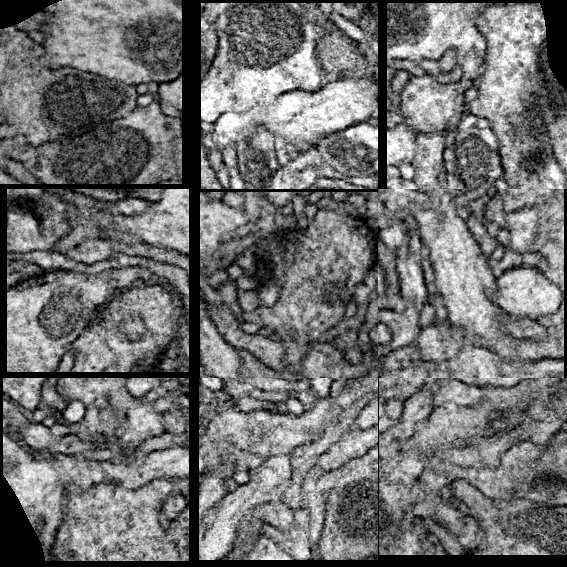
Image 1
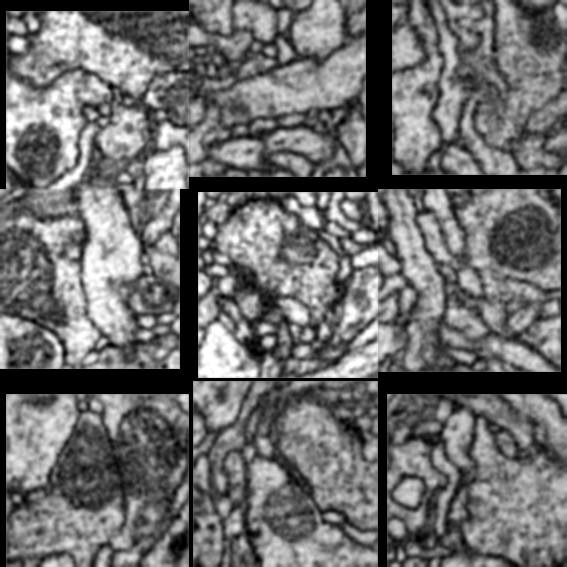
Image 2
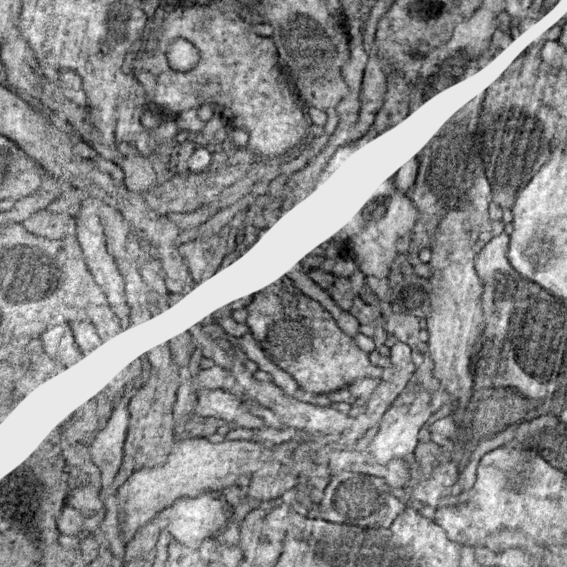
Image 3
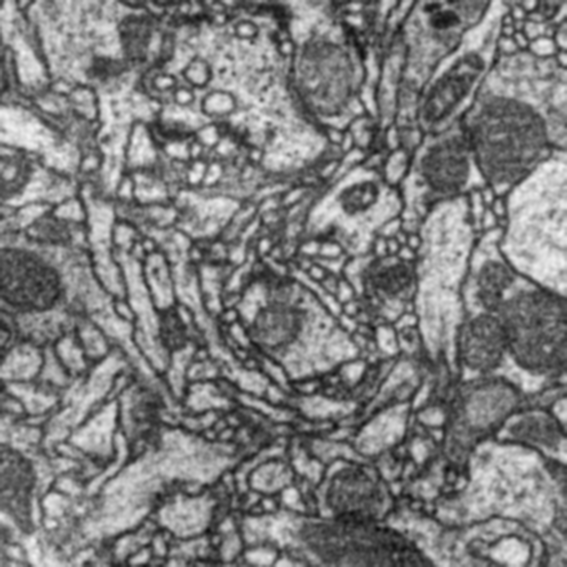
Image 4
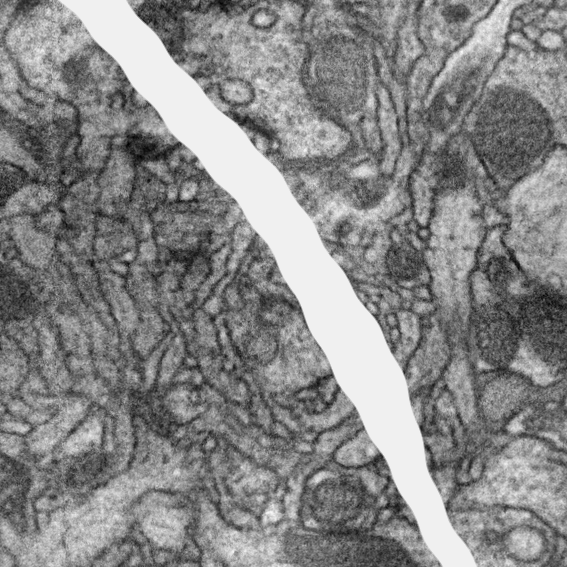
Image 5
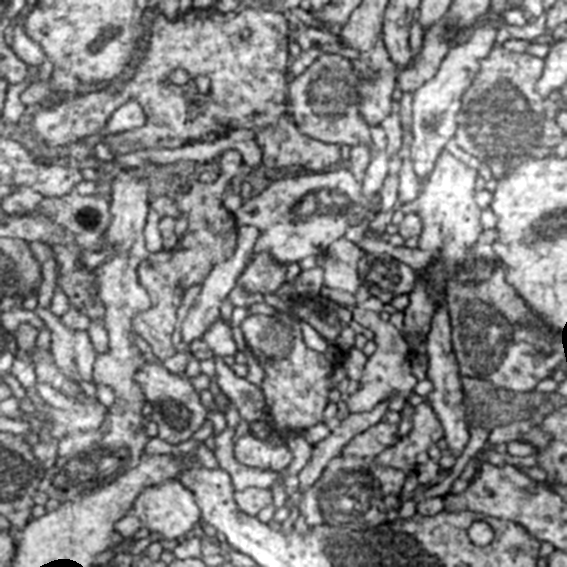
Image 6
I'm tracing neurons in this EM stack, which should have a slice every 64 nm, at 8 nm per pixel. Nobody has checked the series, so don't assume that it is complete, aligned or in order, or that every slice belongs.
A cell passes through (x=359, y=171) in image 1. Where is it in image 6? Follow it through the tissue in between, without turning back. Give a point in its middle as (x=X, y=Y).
(x=371, y=443)

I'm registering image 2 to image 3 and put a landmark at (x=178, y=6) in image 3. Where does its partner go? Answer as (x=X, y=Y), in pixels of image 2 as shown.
(x=422, y=540)

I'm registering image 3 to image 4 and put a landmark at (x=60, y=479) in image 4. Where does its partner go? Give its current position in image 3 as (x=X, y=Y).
(x=72, y=493)

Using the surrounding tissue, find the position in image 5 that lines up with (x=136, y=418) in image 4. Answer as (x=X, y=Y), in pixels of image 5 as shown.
(x=124, y=426)

